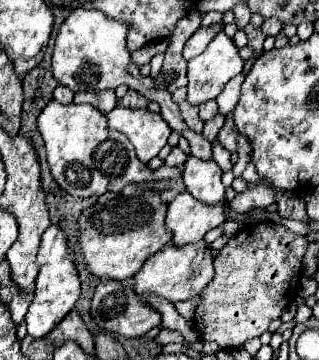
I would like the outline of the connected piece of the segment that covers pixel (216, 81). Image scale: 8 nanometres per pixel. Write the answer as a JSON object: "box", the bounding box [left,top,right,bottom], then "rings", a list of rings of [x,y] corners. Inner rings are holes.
{"box":[188,32,244,106],"rings":[[[218,32],[210,40],[206,50],[188,62],[188,102],[198,106],[202,102],[214,100],[222,92],[226,82],[236,74],[240,74],[242,68],[244,68],[244,60],[238,56],[238,48],[234,40],[228,38],[224,32]]]}

